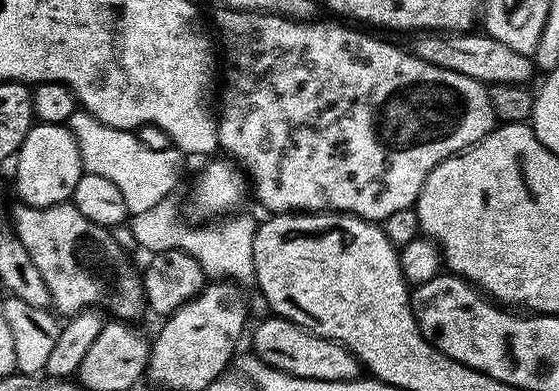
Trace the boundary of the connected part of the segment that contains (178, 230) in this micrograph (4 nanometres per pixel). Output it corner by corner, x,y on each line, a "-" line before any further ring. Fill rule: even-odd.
169,199
158,203
158,207
150,207
150,211
135,214
130,221
133,239
142,248
148,249
149,254
161,253
167,249
181,249
186,251
186,255
194,255
194,259
198,259
209,278
227,279
233,283
251,282
254,278
254,235
257,218
228,215
211,223
183,225
174,202
175,200

